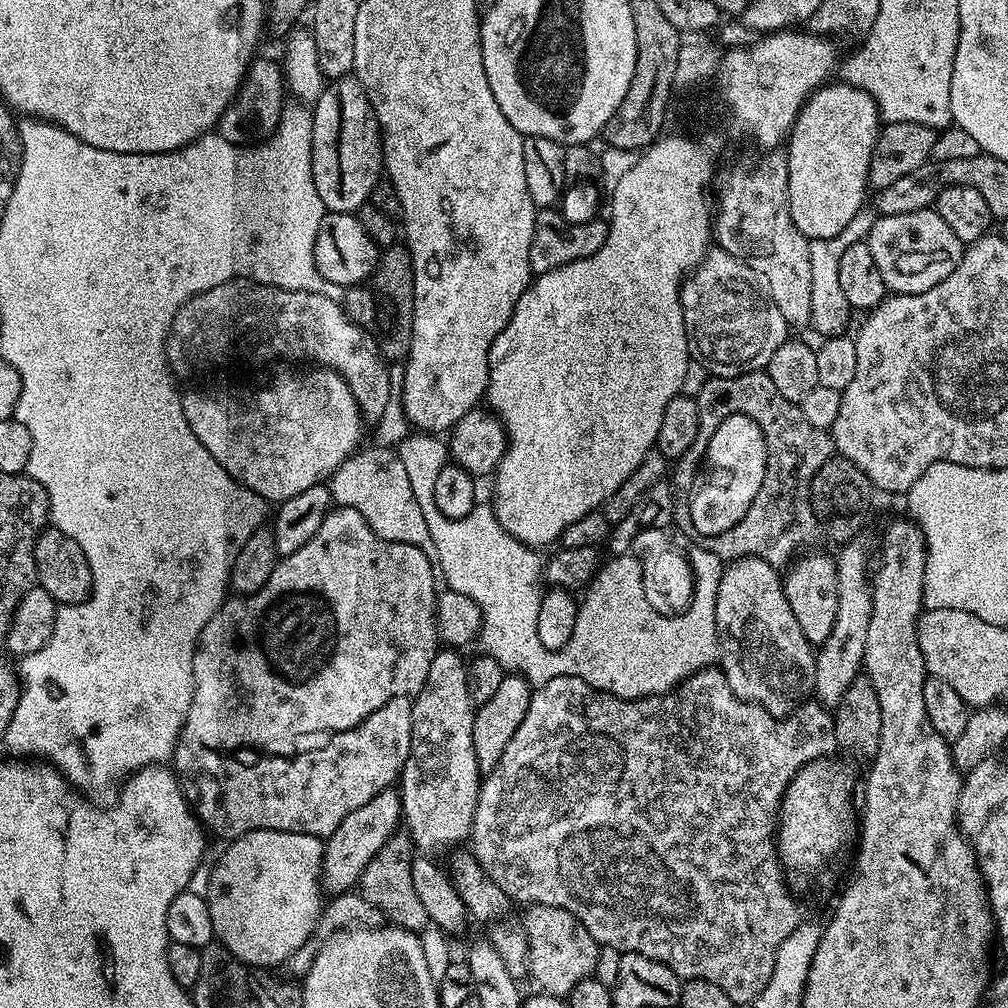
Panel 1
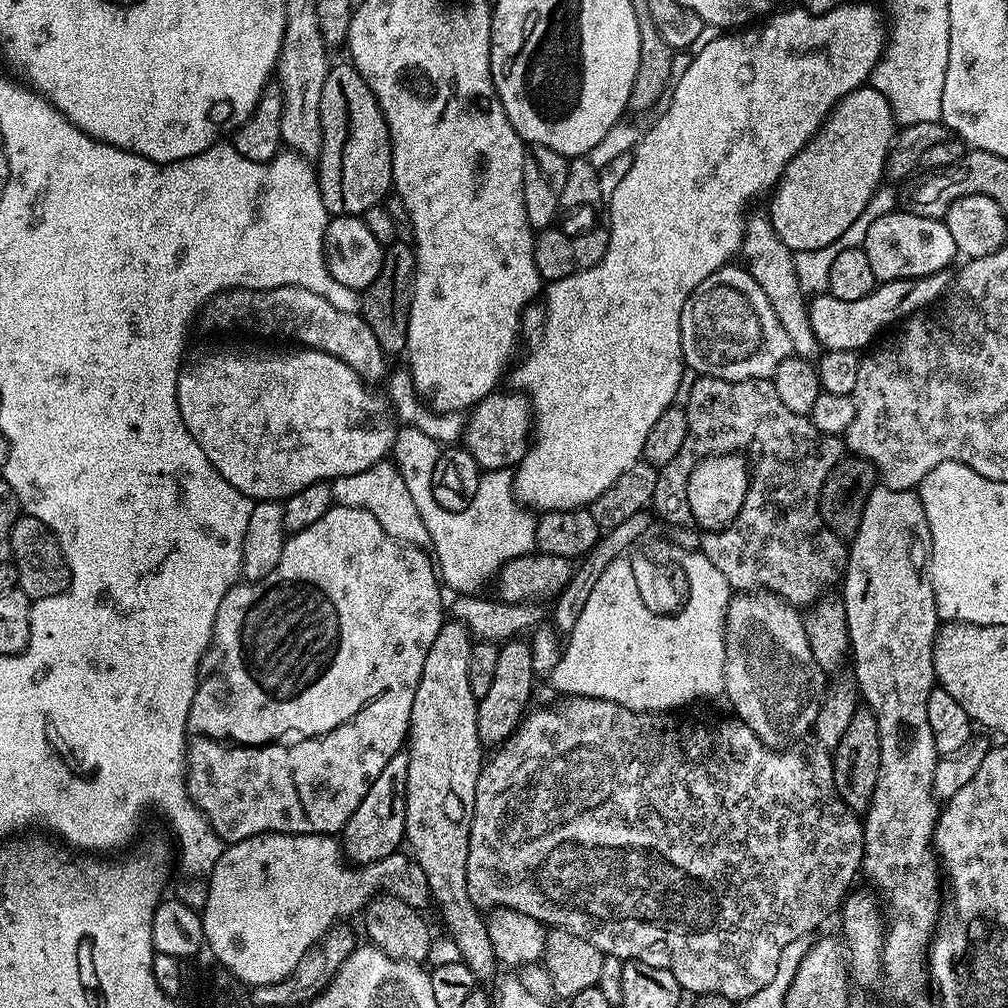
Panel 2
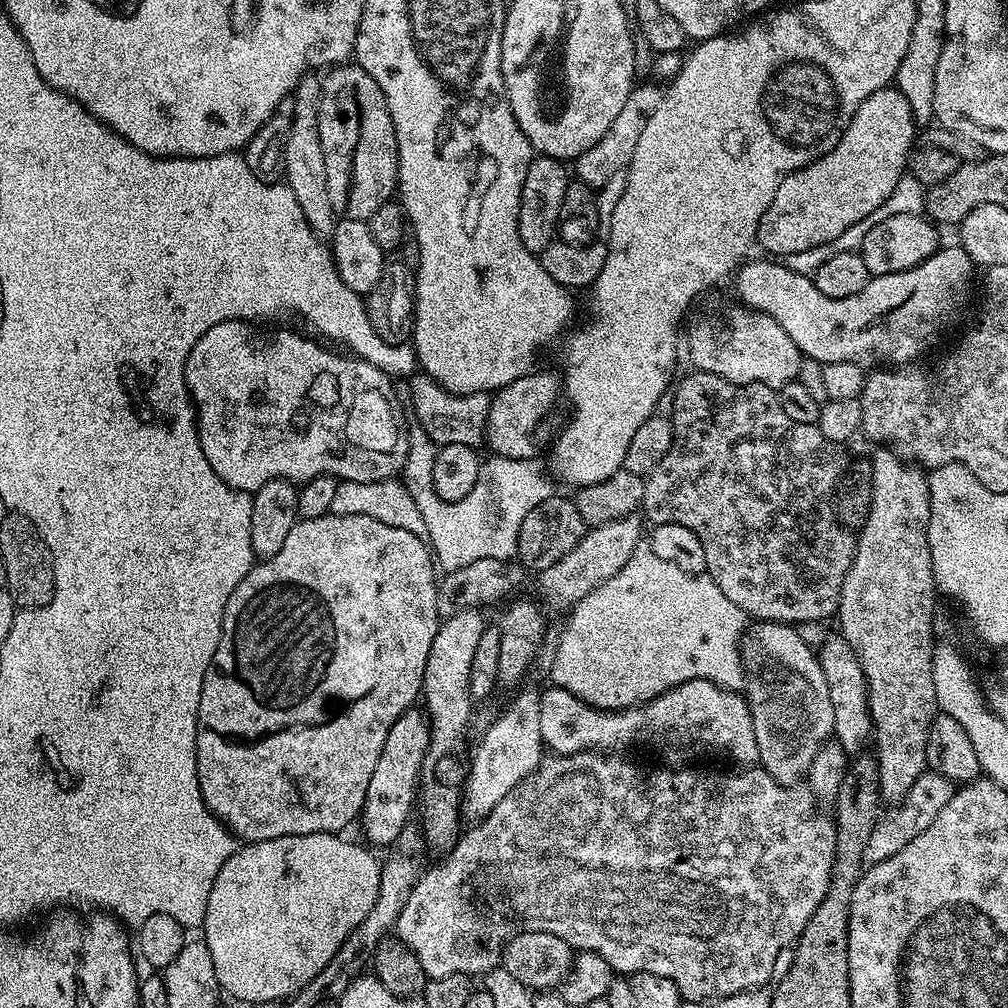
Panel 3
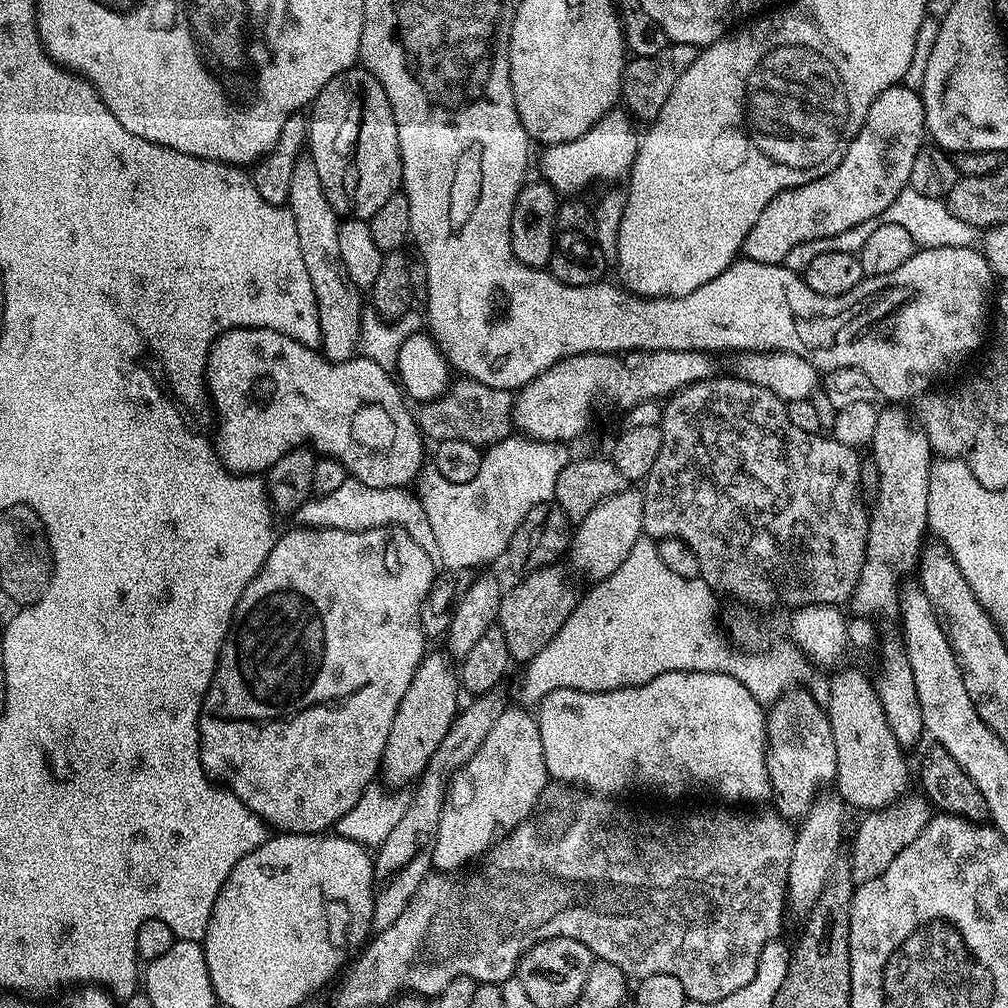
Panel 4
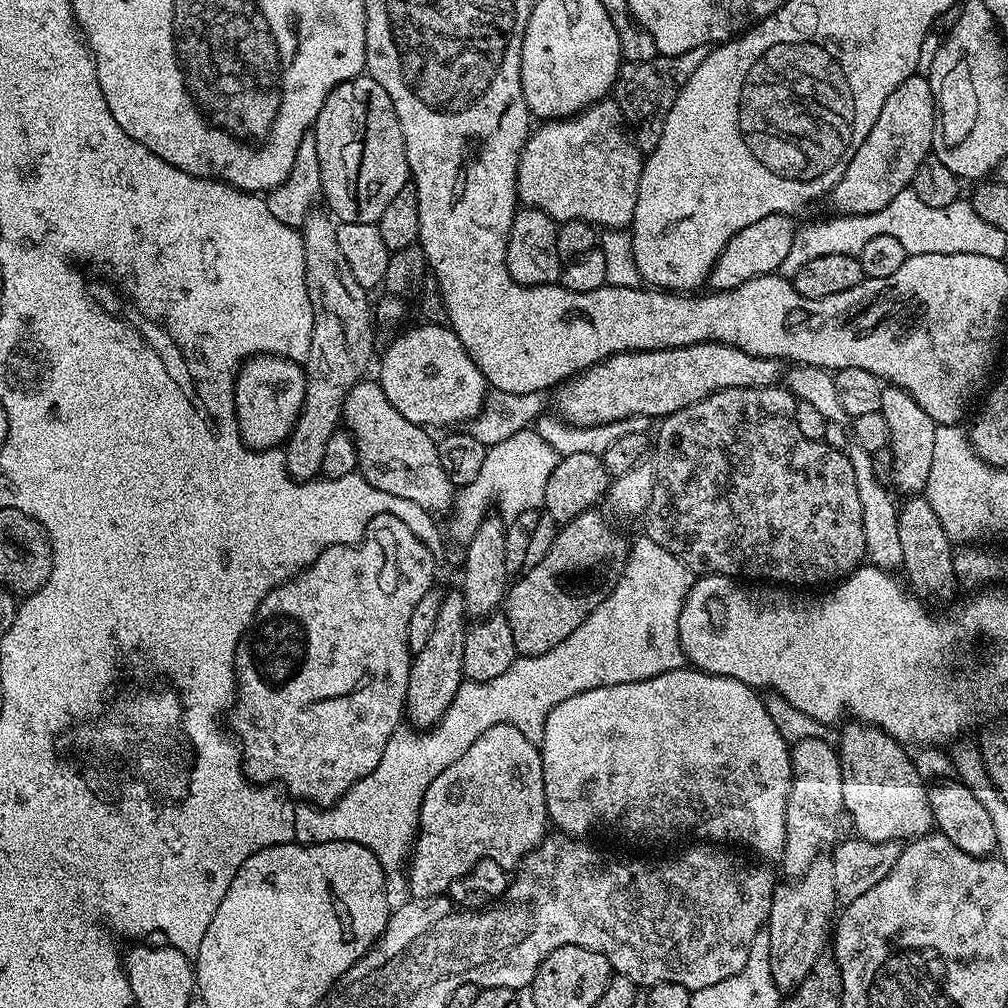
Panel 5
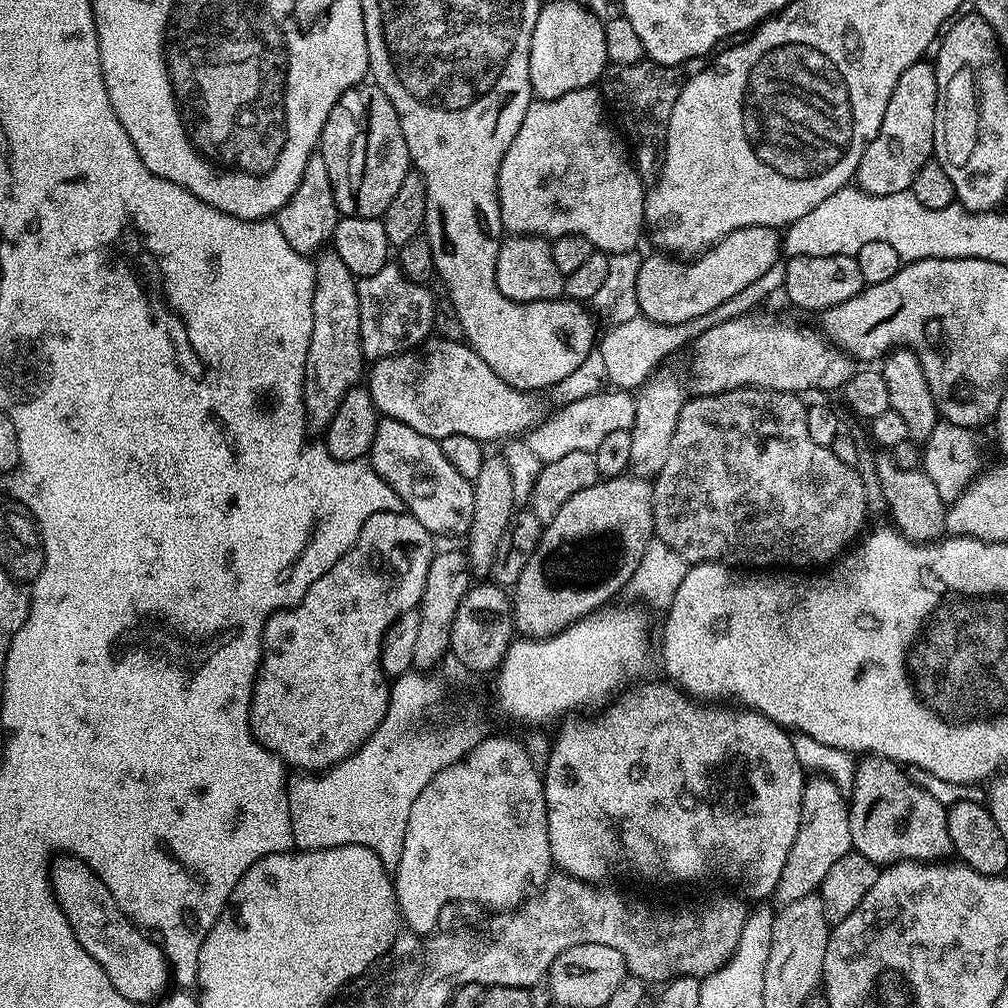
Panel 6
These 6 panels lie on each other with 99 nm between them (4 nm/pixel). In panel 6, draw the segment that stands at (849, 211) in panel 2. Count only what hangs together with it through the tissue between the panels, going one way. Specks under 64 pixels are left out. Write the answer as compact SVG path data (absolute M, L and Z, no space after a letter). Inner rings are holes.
M927 59L920 60L910 70L902 70L902 78L894 86L890 94L890 102L886 102L886 114L882 114L882 126L878 126L878 134L868 141L862 154L862 162L858 162L855 183L864 192L875 196L898 194L911 189L914 174L922 170L927 160L933 159L934 130L936 129L936 103L938 102L938 82L935 67ZM746 226L742 230L734 230L719 240L713 248L692 259L677 258L671 254L645 255L640 261L638 270L638 306L640 315L654 323L676 324L689 322L700 314L707 314L719 306L726 298L741 293L752 282L758 282L774 262L782 259L782 236L777 229L770 226Z

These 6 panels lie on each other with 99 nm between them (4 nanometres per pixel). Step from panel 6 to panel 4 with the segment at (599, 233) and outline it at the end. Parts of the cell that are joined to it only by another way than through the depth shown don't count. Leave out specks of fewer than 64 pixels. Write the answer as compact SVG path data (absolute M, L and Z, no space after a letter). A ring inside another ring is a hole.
M617 106L598 122L594 122L594 126L590 126L590 130L582 134L582 138L547 145L540 156L539 175L544 183L549 184L557 194L580 194L583 188L588 188L599 180L604 186L623 181L631 173L640 145L640 136L632 129L631 123L633 121L629 113Z

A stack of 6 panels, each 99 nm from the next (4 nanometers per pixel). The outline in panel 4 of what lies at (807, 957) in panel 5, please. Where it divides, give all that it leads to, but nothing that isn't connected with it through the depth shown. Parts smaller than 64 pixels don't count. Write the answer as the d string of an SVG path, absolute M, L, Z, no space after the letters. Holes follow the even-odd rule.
M832 790L825 791L796 828L794 854L790 858L788 875L787 907L791 911L793 908L800 918L807 917L812 911L812 907L818 902L818 894L822 894L822 886L826 886L830 878L832 868L836 861L841 859L840 843L844 840L844 811L846 805L839 795Z

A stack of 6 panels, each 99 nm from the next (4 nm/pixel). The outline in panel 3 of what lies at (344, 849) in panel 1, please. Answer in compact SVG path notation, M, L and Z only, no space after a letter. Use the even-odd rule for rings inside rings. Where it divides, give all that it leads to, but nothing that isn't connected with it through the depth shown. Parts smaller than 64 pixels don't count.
M419 707L407 708L390 726L390 734L386 734L386 743L382 746L382 755L374 766L374 774L370 778L370 786L366 790L366 802L362 813L364 820L363 839L369 845L395 845L398 834L409 827L414 816L414 805L418 800L420 787L420 771L426 758L426 750L430 746L432 726L428 717Z

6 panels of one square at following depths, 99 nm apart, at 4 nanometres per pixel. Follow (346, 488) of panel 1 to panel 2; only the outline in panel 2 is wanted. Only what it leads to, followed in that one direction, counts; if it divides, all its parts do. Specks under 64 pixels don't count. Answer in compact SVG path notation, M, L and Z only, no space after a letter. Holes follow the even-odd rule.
M388 462L375 464L370 470L362 470L358 474L346 474L335 481L334 500L336 504L354 504L356 508L370 510L374 518L378 518L378 526L386 530L401 544L423 545L426 540L422 514L416 512L414 498L408 496L406 482L400 480L399 472Z

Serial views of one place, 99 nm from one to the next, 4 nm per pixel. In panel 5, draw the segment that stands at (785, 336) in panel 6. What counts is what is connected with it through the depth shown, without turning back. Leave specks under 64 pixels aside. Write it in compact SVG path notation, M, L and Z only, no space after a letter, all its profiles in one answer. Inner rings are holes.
M716 340L653 352L619 352L560 384L554 392L554 412L574 427L619 422L636 415L663 418L718 390L771 388L781 376L781 361L746 354L746 350Z

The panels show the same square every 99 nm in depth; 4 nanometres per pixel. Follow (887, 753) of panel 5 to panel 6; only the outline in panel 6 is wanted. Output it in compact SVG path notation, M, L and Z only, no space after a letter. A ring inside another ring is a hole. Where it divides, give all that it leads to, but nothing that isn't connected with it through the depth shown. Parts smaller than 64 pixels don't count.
M865 755L857 763L848 800L850 838L855 851L877 866L903 860L940 862L953 855L948 829L948 808L926 794L901 765L883 756Z

